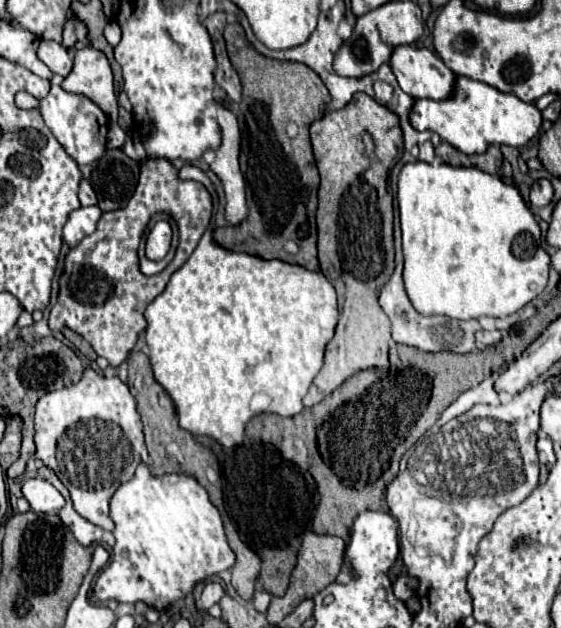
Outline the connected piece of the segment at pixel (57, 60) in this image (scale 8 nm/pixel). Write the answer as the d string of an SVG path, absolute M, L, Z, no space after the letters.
M41 40L37 56L41 62L45 62L49 66L51 72L59 74L59 76L67 76L71 72L73 66L73 58L71 54L57 42L49 42L49 40Z

